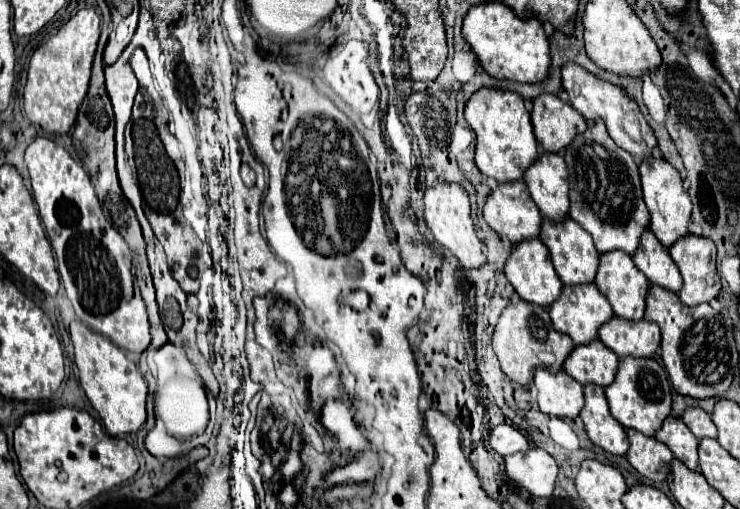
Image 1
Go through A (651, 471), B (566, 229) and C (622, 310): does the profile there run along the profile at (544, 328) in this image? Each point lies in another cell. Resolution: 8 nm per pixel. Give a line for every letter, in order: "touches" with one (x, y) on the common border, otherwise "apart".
A: apart
B: apart
C: apart

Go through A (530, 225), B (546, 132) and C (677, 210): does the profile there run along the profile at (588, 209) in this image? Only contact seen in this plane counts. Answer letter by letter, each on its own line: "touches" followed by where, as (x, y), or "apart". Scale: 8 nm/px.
A: apart
B: touches (573, 137)
C: touches (642, 195)

